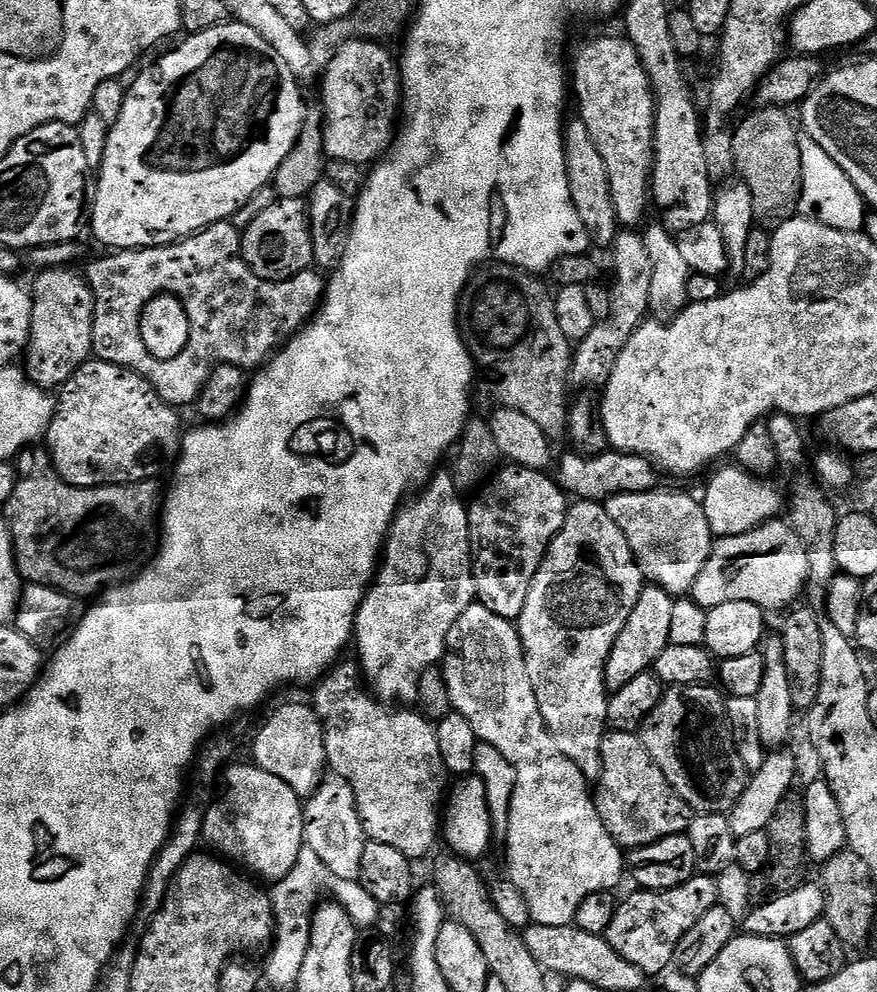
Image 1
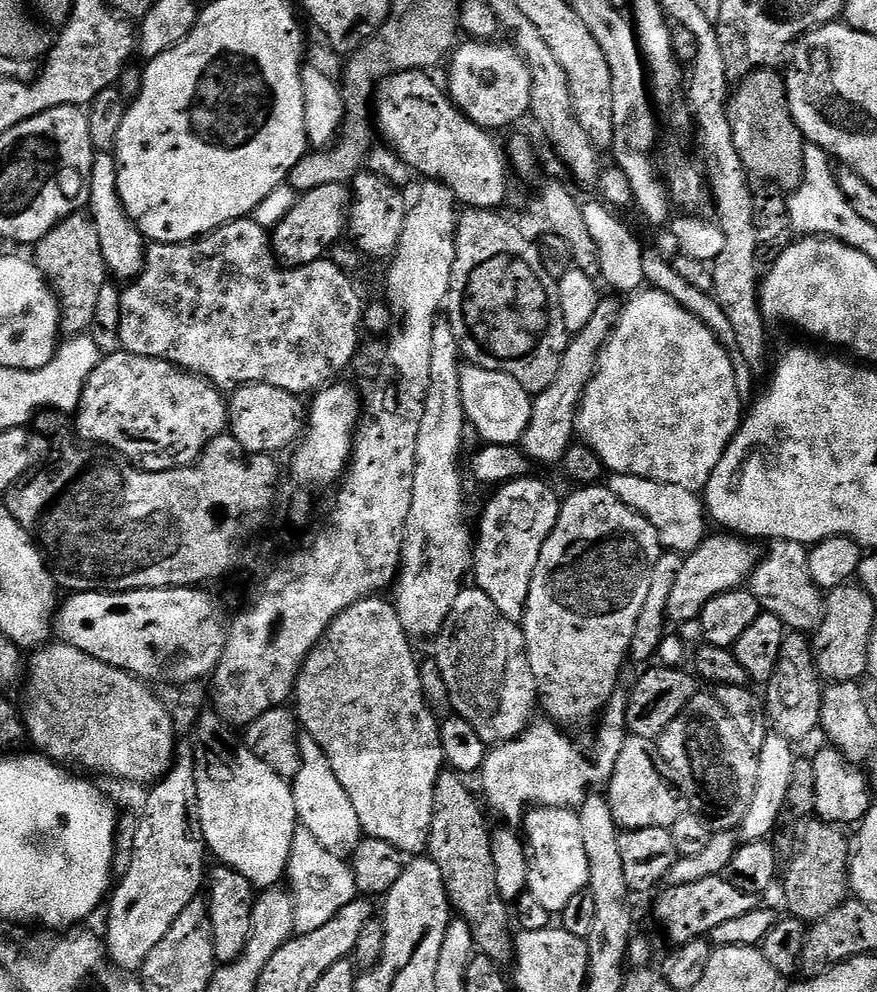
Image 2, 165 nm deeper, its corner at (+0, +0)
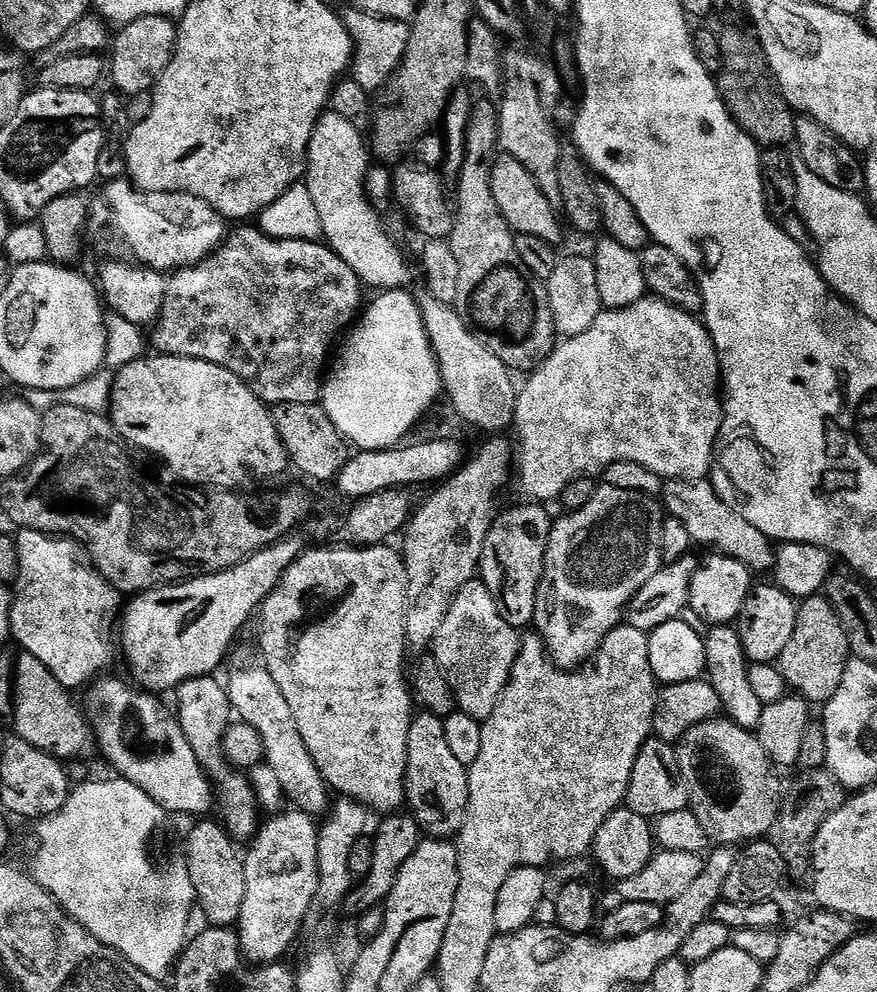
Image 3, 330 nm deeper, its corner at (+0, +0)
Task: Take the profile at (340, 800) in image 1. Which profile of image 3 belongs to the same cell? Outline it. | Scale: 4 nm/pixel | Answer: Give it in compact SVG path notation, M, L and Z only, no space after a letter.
M256 662L249 668L234 669L232 677L226 680L226 689L231 711L237 717L240 715L260 735L260 744L264 747L263 759L274 770L274 774L278 774L285 797L289 801L292 799L299 811L307 812L313 818L323 817L330 808L330 789L324 783L314 758L310 758L310 750L306 750L302 734L298 734L294 714L290 714L290 706L282 690L278 690L278 682L274 682L263 663Z

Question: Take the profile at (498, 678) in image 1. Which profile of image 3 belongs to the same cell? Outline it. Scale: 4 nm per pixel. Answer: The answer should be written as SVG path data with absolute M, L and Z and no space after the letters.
M482 582L468 584L459 592L430 645L431 655L442 666L450 690L454 690L459 711L481 722L488 719L492 706L508 685L521 639L521 633L498 614L498 606L494 606L494 598L490 598Z

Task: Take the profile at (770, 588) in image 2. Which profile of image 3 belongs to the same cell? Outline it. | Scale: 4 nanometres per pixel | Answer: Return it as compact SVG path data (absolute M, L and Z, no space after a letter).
M707 479L665 480L662 484L662 508L669 517L686 526L693 545L708 548L713 553L742 562L754 574L767 573L774 563L774 544L762 530L750 526L742 514L734 514Z

